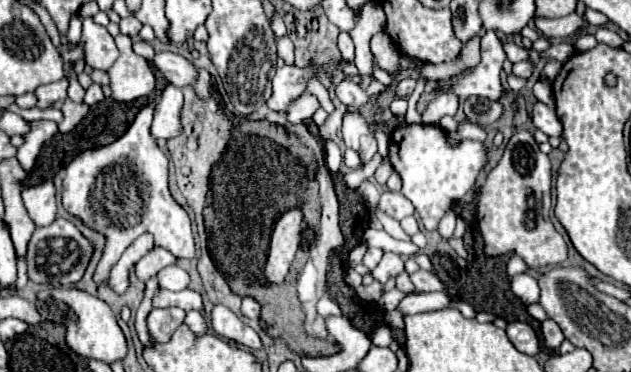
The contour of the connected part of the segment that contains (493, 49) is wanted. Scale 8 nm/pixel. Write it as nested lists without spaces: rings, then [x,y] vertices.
[[[488,30],[482,36],[480,54],[482,54],[482,60],[470,76],[464,76],[460,82],[456,82],[452,86],[442,86],[438,90],[440,92],[452,90],[460,98],[468,98],[468,96],[484,96],[490,100],[506,98],[508,90],[500,82],[500,70],[506,60],[506,54],[504,54],[502,44],[494,30]]]

